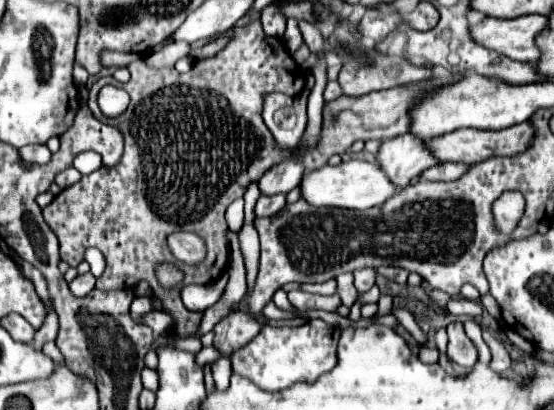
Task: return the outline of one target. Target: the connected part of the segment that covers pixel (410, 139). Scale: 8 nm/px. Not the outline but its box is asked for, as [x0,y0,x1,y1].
[377,133,437,187]

